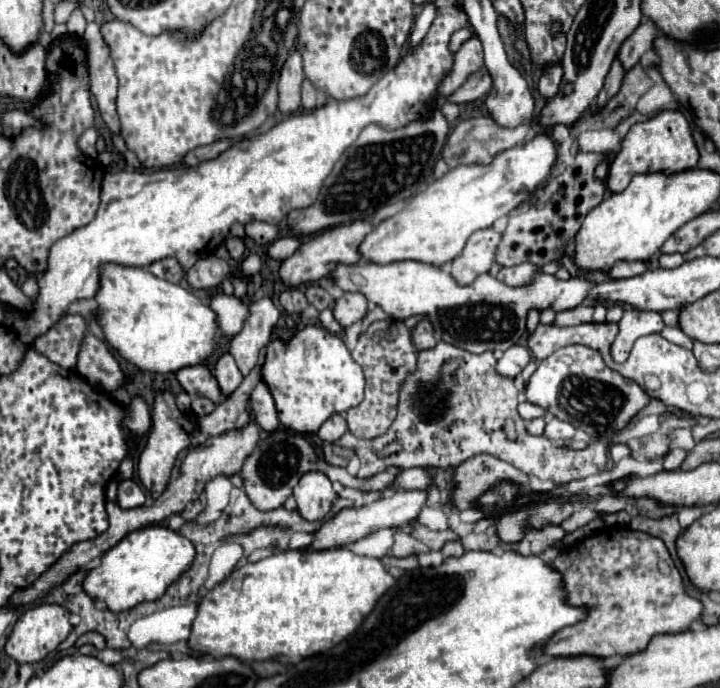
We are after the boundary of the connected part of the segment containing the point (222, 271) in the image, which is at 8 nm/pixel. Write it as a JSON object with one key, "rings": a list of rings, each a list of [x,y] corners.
{"rings":[[[214,255],[196,261],[196,265],[186,271],[186,279],[192,289],[212,289],[220,285],[224,277],[228,277],[228,263]]]}

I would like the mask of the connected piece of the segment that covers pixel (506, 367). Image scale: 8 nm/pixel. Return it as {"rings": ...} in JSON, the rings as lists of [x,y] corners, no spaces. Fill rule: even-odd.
{"rings":[[[512,345],[508,351],[504,351],[502,359],[496,365],[496,371],[504,377],[514,379],[526,365],[530,363],[530,351],[524,345]]]}

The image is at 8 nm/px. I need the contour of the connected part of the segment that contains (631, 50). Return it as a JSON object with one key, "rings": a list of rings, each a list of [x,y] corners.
{"rings":[[[646,21],[644,25],[636,27],[636,31],[624,41],[624,45],[618,53],[618,59],[624,67],[624,71],[630,71],[638,63],[638,59],[648,49],[652,49],[652,41],[654,41],[656,35],[658,35],[658,27],[652,21]]]}

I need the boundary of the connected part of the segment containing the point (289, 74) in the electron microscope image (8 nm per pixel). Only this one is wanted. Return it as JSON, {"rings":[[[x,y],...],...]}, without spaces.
{"rings":[[[298,51],[288,55],[288,61],[282,67],[280,73],[280,83],[278,83],[278,93],[280,93],[280,103],[278,109],[284,115],[296,113],[300,109],[300,87],[304,81],[304,71],[302,71],[302,57]]]}

